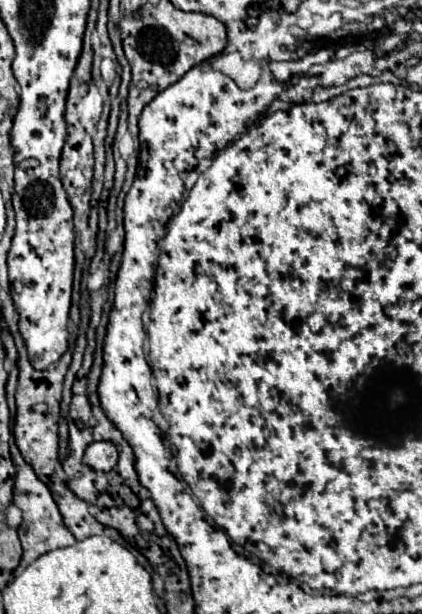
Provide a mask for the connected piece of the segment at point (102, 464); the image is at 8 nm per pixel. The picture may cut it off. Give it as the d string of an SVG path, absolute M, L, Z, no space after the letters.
M101 440L101 442L93 442L87 446L85 456L83 456L85 464L91 466L93 470L101 470L101 472L109 472L117 460L119 460L119 452L115 448L113 442Z

